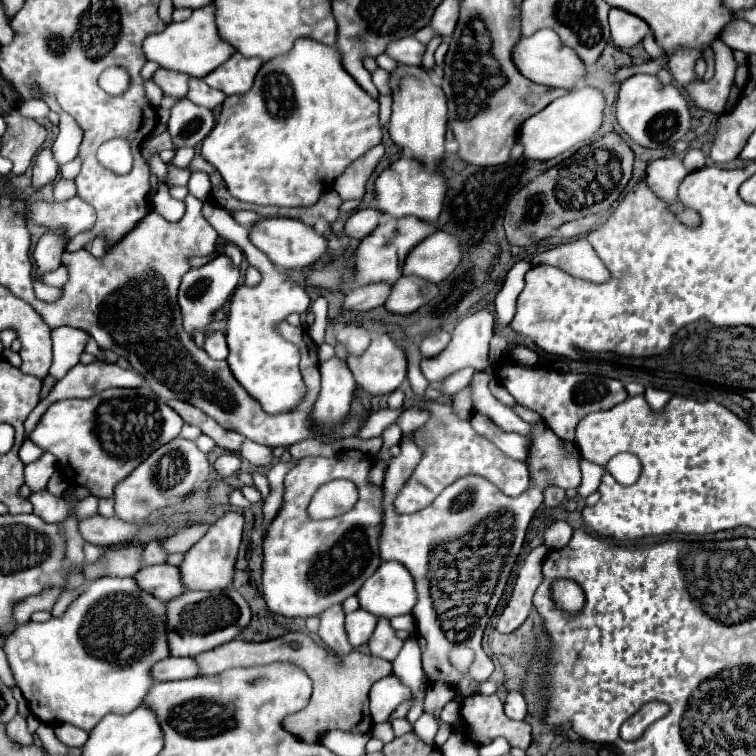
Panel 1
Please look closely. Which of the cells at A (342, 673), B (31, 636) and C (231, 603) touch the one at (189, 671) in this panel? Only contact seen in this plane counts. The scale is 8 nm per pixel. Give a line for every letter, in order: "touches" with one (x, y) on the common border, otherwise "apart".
A: touches (196, 665)
B: touches (152, 666)
C: touches (180, 656)

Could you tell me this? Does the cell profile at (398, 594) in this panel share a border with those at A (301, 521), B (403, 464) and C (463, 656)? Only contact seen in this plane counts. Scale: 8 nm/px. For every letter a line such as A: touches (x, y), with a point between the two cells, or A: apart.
A: touches (368, 577)
B: touches (410, 575)
C: apart

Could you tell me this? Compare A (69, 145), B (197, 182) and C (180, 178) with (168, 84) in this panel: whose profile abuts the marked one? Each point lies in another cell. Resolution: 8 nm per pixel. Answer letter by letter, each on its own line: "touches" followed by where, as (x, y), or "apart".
A: apart
B: apart
C: apart

